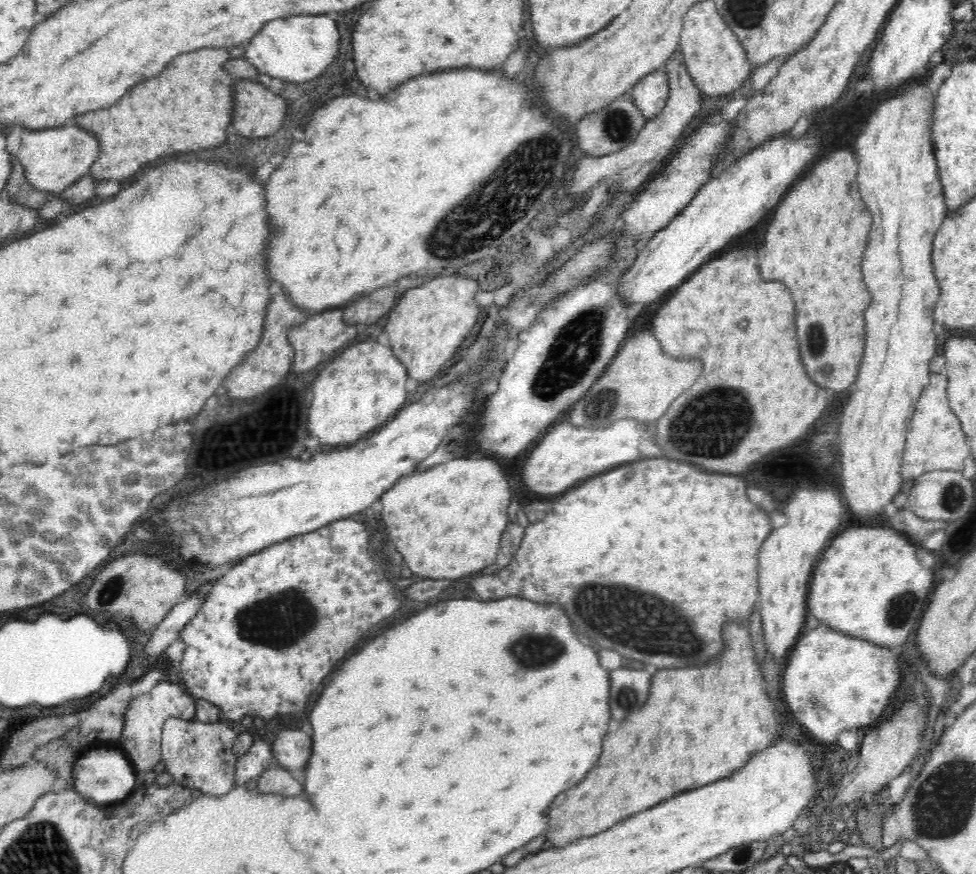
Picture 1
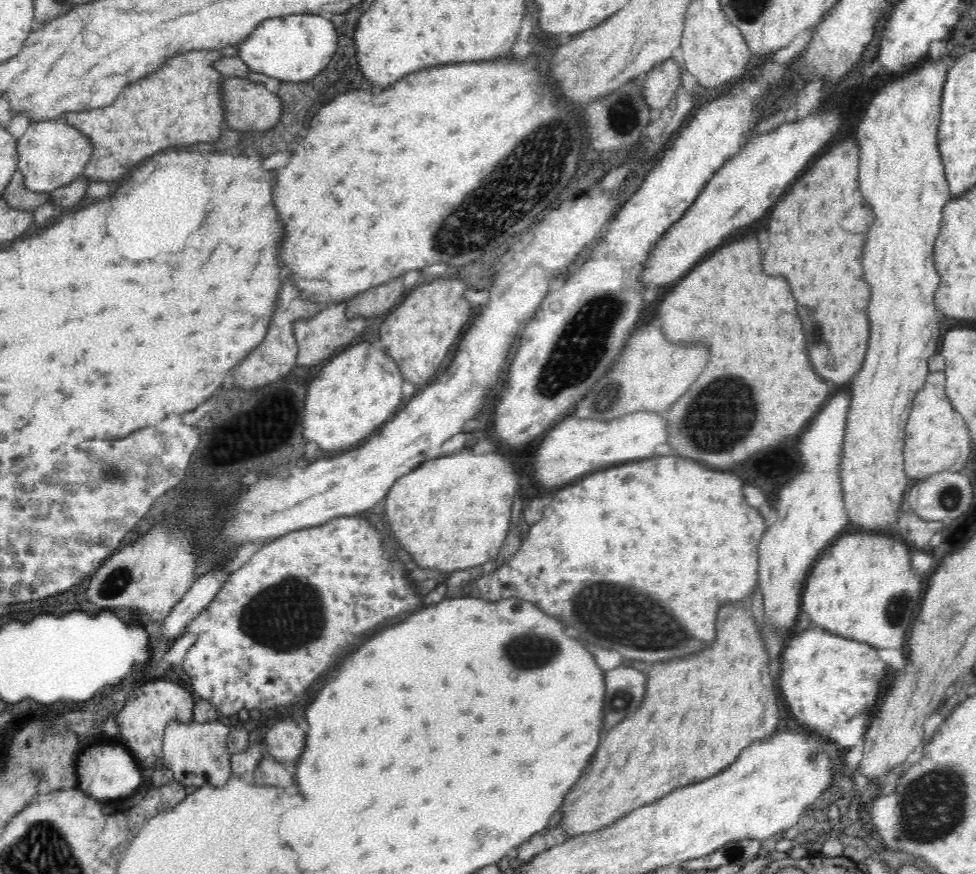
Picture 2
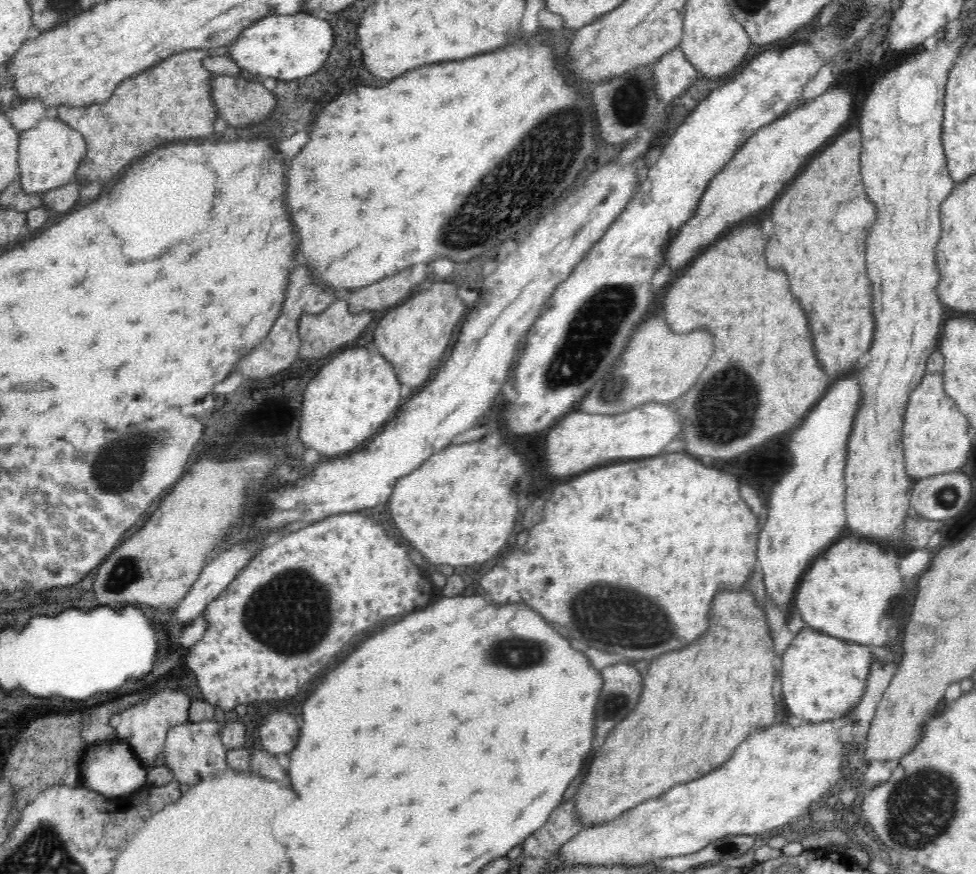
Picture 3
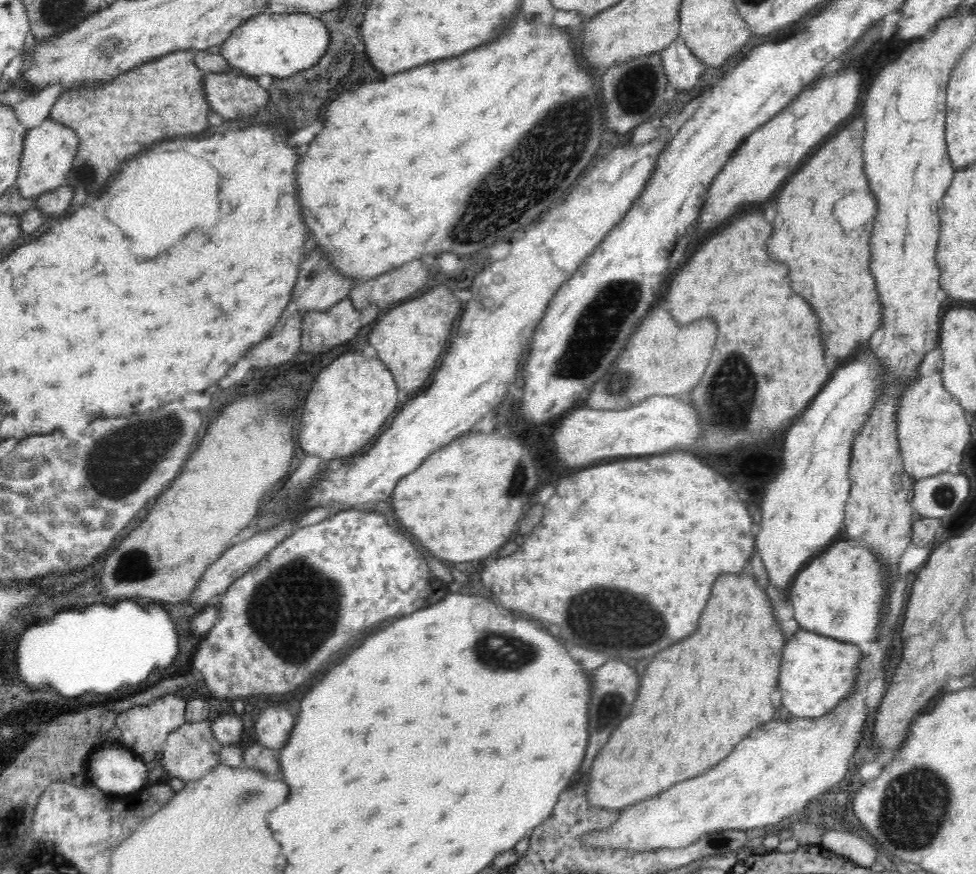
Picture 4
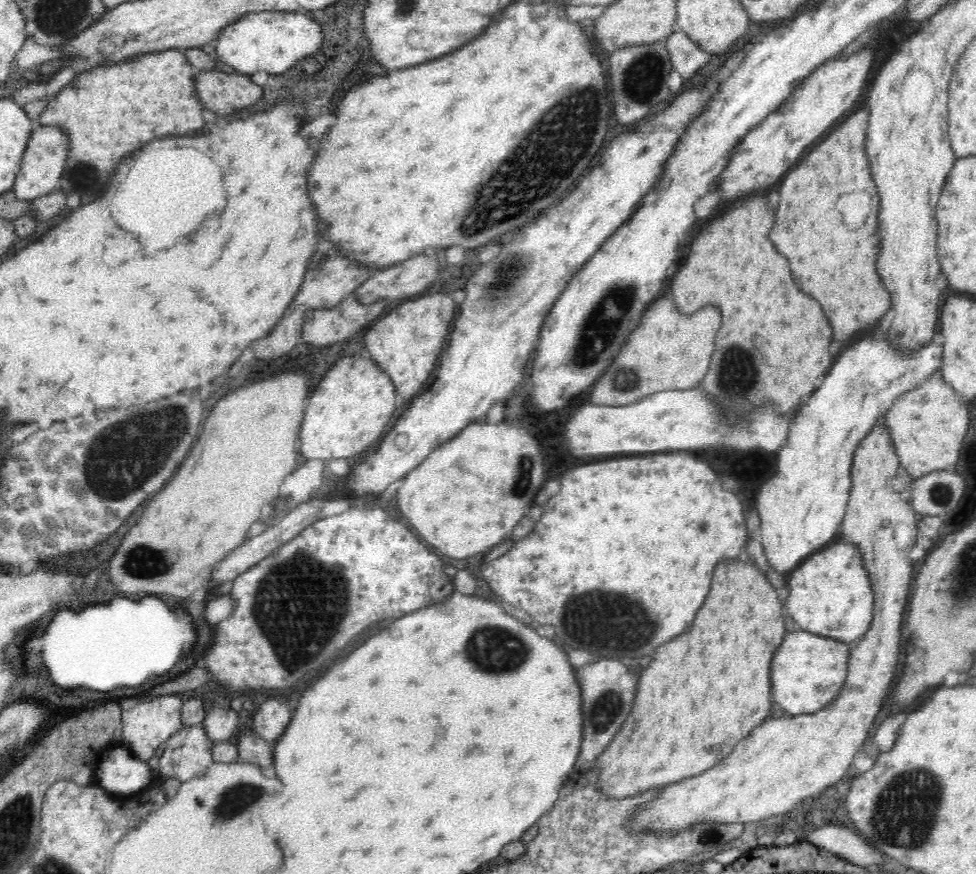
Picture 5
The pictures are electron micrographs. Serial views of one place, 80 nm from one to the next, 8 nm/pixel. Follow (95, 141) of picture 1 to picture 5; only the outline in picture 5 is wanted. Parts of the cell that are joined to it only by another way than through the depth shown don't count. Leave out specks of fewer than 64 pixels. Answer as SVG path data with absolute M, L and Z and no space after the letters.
M36 126L31 131L30 140L24 151L21 167L18 171L13 191L16 198L31 201L33 198L41 197L56 190L59 186L61 176L65 172L68 154L70 154L70 134L60 126Z

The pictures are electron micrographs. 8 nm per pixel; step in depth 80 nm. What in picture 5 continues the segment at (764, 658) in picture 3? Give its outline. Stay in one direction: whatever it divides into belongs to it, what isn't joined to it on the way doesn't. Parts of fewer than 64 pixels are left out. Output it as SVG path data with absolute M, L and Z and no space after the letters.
M744 560L738 562L738 566L718 566L710 594L702 604L702 610L698 610L698 618L694 618L694 630L690 630L690 634L682 634L682 638L674 638L674 642L666 642L666 646L658 646L654 660L648 668L639 672L634 710L600 756L595 790L602 792L602 797L608 801L626 801L690 776L698 776L726 758L738 742L770 716L770 660L786 635L782 604L768 578L762 578L762 574Z

